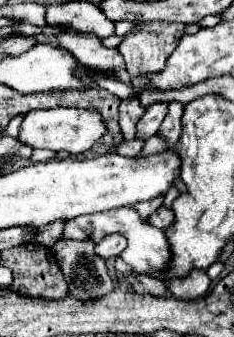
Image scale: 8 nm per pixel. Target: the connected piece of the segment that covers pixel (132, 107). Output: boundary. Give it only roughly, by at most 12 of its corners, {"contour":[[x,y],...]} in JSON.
{"contour":[[135,92],[119,106],[125,140],[135,138],[135,124],[145,108]]}

